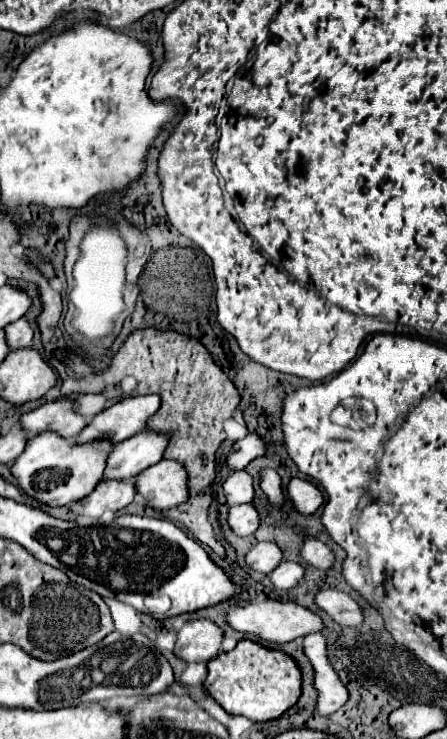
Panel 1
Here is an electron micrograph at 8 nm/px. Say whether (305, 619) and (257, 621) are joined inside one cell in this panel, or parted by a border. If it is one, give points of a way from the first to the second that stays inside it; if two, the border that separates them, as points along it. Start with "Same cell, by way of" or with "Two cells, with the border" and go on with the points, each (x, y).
Same cell, by way of (281, 625)

